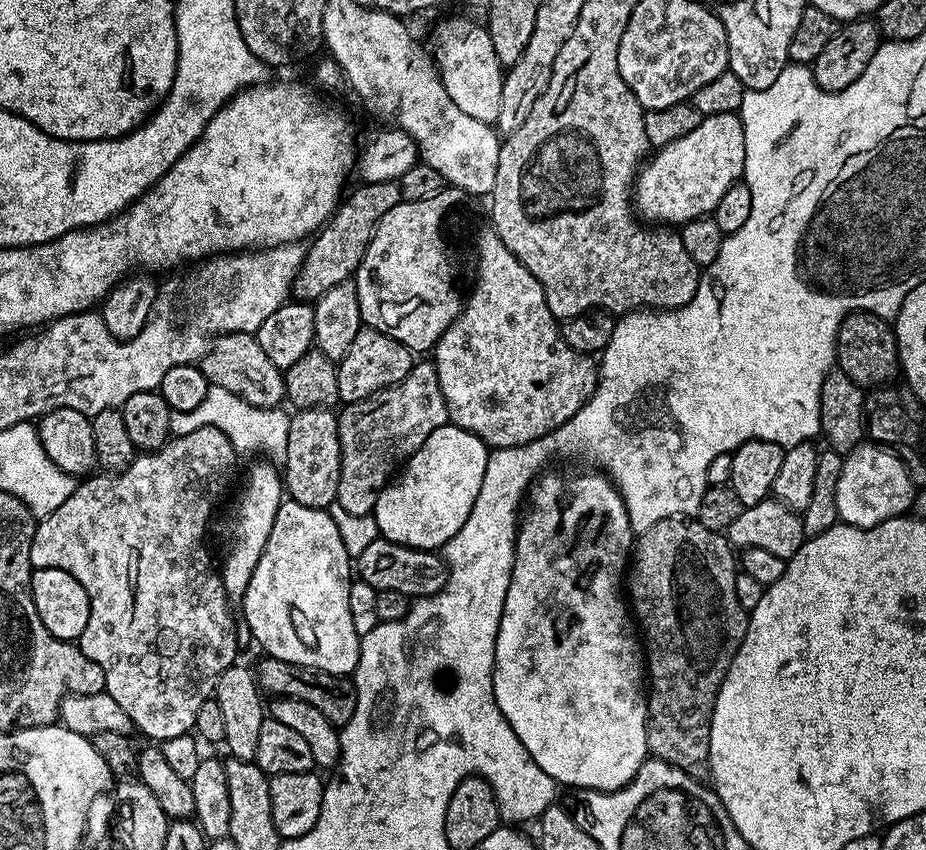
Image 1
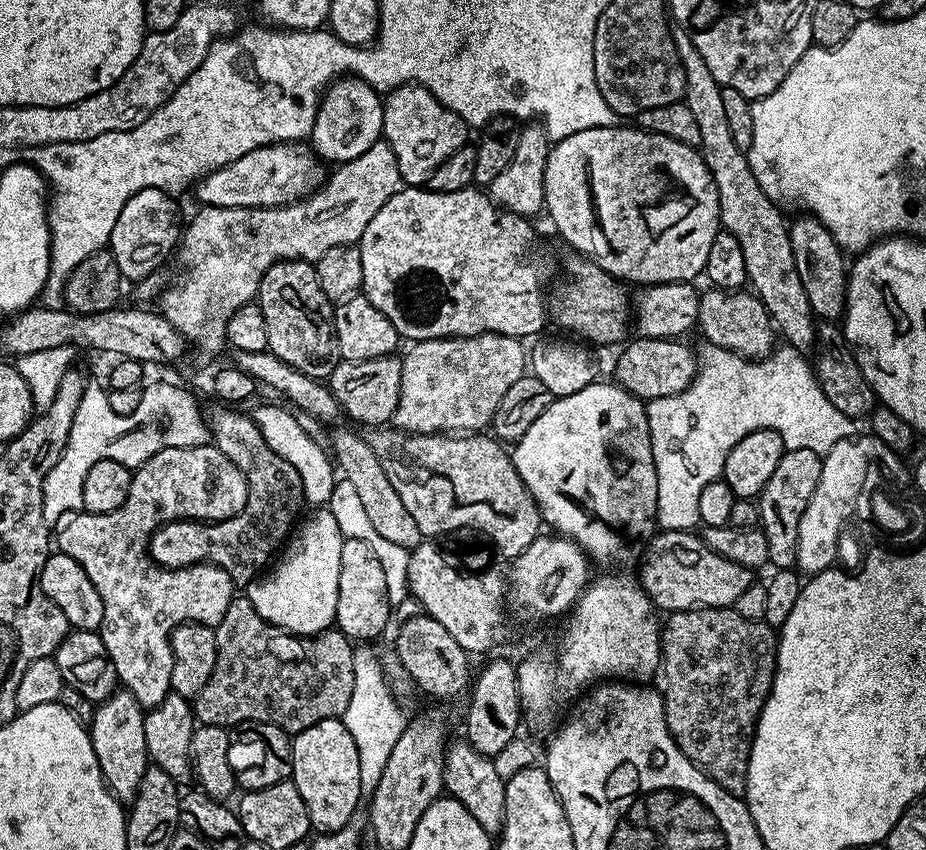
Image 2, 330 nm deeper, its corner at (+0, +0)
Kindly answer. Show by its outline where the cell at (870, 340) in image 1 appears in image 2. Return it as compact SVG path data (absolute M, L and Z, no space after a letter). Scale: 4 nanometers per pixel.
M809 215L808 220L792 220L788 226L790 250L794 250L794 262L798 266L798 278L802 278L802 290L810 302L813 316L824 322L836 322L844 315L848 297L848 268L845 253L834 242L830 230L820 223L817 216Z

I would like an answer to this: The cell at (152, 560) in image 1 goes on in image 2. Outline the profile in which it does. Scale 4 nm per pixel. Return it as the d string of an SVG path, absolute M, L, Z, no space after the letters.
M211 443L197 448L167 448L133 471L130 494L126 494L126 502L122 502L118 510L110 510L110 514L90 514L83 510L67 512L54 522L55 547L86 570L86 578L94 582L94 590L98 590L98 598L102 598L104 617L98 631L110 654L110 662L114 662L116 679L123 691L131 694L145 710L158 706L158 702L172 691L172 632L179 624L199 622L214 626L222 622L222 614L226 614L226 606L230 606L234 595L234 585L226 570L213 564L161 568L153 562L148 543L156 529L169 520L229 520L243 510L247 497L248 483L242 470Z

